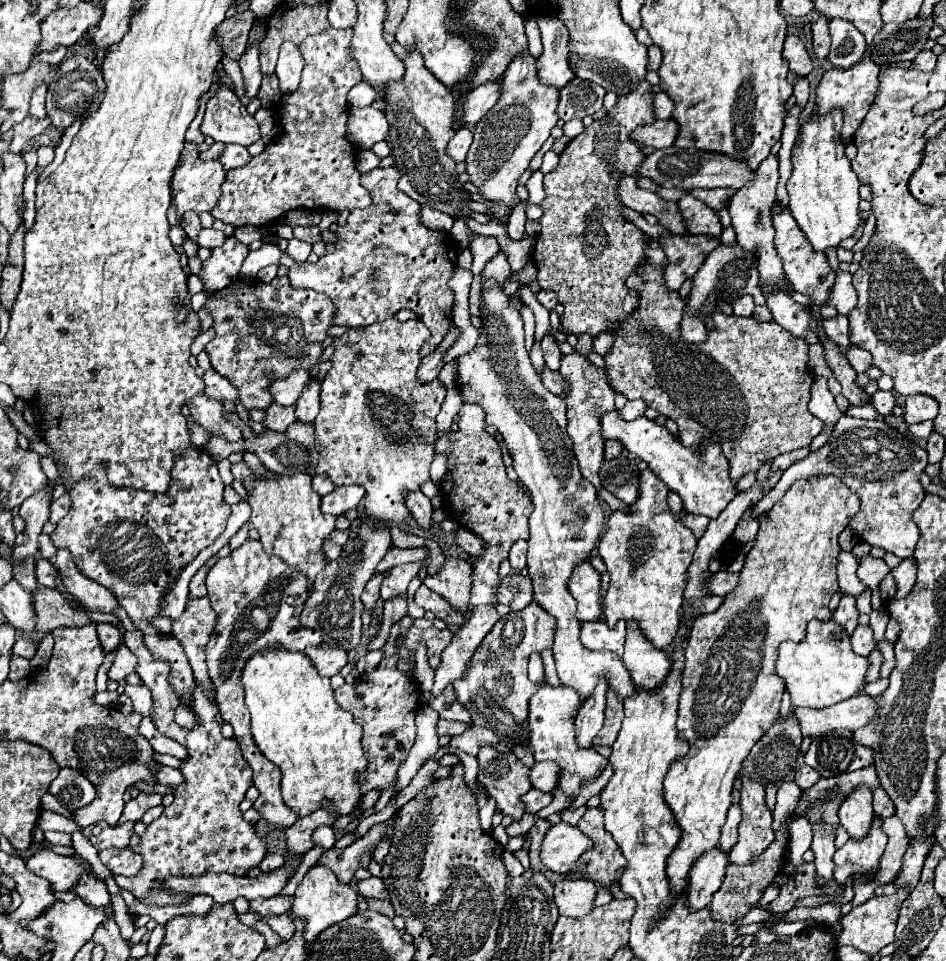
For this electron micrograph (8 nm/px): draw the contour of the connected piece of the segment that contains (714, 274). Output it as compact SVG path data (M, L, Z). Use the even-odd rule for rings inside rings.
M737 244L735 246L717 246L703 266L693 276L693 286L687 296L685 314L681 320L681 338L689 344L701 344L709 338L709 328L705 326L705 316L717 312L721 304L733 304L741 294L753 294L755 298L763 296L759 288L759 274L755 268L755 256L751 252L743 252Z

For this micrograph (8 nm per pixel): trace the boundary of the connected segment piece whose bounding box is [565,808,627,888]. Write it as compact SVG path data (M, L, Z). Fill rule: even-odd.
M599 808L587 810L577 826L593 840L593 848L583 854L579 868L565 878L589 878L597 884L597 888L605 884L611 886L613 880L619 880L619 872L627 866L627 862L611 834L603 828L603 812L599 812Z

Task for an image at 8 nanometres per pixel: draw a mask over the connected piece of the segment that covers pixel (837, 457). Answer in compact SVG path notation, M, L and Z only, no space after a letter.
M843 414L835 424L827 444L817 452L811 452L807 458L793 462L783 472L783 478L771 488L771 492L757 502L755 516L769 512L795 480L831 474L845 482L861 500L859 512L849 520L853 534L871 546L883 548L885 552L891 552L899 558L909 558L913 556L915 544L919 540L919 528L913 522L913 512L925 498L925 490L919 482L925 466L927 452L899 430L893 430L883 420L861 420Z

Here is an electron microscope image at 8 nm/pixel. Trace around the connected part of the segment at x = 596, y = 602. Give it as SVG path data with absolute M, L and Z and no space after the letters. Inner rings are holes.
M583 562L581 568L575 568L575 576L571 576L571 596L577 600L577 620L589 622L599 620L603 616L601 604L601 576L589 564Z

